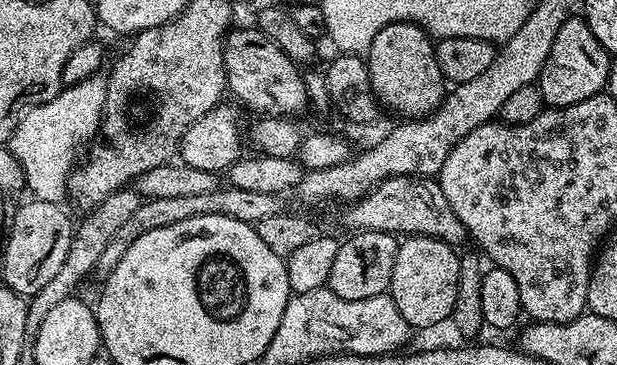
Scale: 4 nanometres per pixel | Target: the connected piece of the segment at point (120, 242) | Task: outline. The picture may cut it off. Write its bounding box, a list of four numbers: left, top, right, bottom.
[97,185,284,277]

